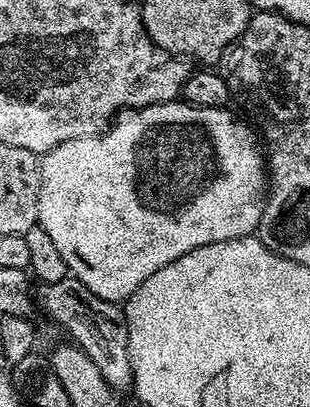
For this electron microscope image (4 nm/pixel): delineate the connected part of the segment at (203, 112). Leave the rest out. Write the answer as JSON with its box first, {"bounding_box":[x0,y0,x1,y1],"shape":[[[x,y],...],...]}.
{"bounding_box":[38,100,268,304],"shape":[[[185,100],[161,102],[155,106],[142,106],[138,110],[123,110],[117,115],[113,125],[105,132],[95,134],[93,138],[68,140],[64,144],[52,148],[47,154],[41,155],[38,225],[44,228],[44,232],[48,232],[52,244],[56,244],[60,256],[64,256],[67,271],[73,277],[80,279],[93,294],[100,296],[100,300],[115,304],[125,303],[126,299],[132,296],[132,292],[136,292],[136,288],[140,288],[140,284],[144,284],[144,280],[148,280],[148,276],[152,276],[152,272],[160,272],[160,268],[164,268],[164,264],[172,264],[172,260],[176,260],[196,248],[204,248],[213,242],[248,238],[257,231],[262,219],[262,210],[266,207],[268,166],[264,161],[263,151],[256,141],[255,131],[237,113],[234,115],[229,114],[230,112],[226,108],[191,106]]]}

